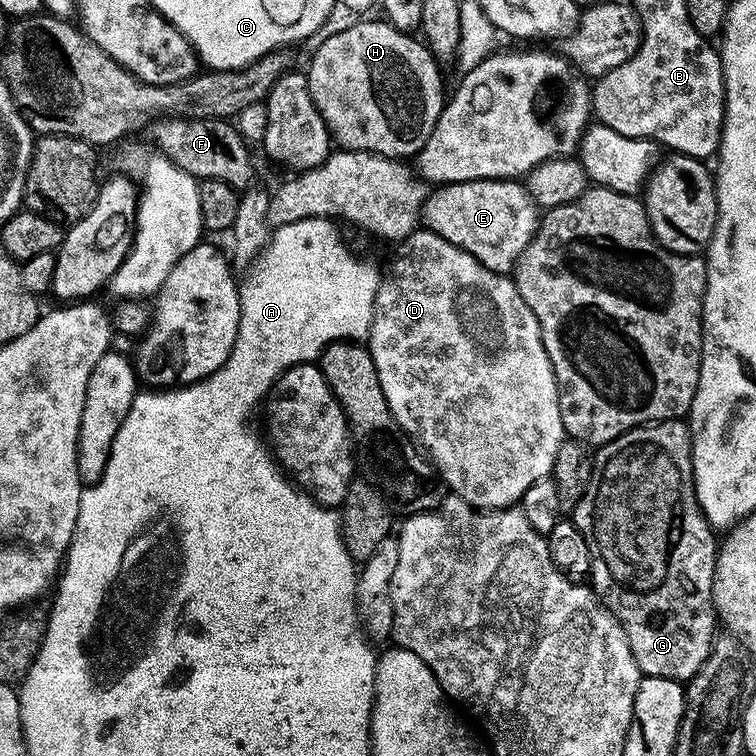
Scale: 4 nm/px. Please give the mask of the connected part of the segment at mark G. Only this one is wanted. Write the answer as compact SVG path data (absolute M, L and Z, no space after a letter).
M683 419L662 420L655 424L645 424L631 428L629 432L621 434L622 446L626 446L630 442L636 442L636 440L646 440L646 438L660 442L660 436L664 436L664 438L682 436L680 442L676 444L680 448L680 454L674 458L676 464L678 464L680 484L678 484L678 492L676 492L676 498L674 498L672 508L670 508L668 528L666 528L666 538L674 538L672 550L676 550L674 558L672 558L670 576L662 578L656 586L650 586L648 590L630 590L630 584L620 584L620 578L608 578L612 568L608 566L608 562L604 558L604 552L594 550L594 548L598 548L598 546L594 546L596 544L594 540L585 540L591 560L590 587L600 597L601 604L623 626L628 645L632 651L632 657L641 673L648 676L665 676L675 680L695 682L704 673L704 663L712 649L712 642L718 635L718 629L716 629L716 624L718 628L718 613L715 604L712 602L712 585L716 583L718 540L712 537L714 529L709 524L708 519L705 518L703 510L700 509L700 503L696 501L696 482L692 477L692 430Z

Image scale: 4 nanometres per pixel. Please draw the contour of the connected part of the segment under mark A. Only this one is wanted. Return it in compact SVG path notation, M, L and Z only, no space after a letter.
M324 218L311 220L296 220L292 224L283 224L281 228L275 229L271 233L267 247L260 253L255 261L254 270L249 271L242 280L242 291L240 294L240 325L236 341L232 347L232 353L228 355L228 360L216 372L224 376L224 392L232 392L232 400L261 400L271 393L273 384L277 378L294 365L301 362L312 362L319 357L320 353L333 342L360 342L367 337L368 329L372 326L372 311L376 309L376 291L380 285L381 273L376 273L376 268L372 264L367 264L364 260L355 260L352 256L344 256L348 252L346 245L340 241L340 236L331 228L329 221Z

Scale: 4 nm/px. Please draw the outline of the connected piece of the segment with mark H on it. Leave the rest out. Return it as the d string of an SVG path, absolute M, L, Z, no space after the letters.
M360 18L357 24L352 24L349 28L344 28L341 32L336 32L333 36L328 36L316 48L316 53L312 56L312 61L306 67L306 75L308 78L308 89L312 95L314 106L320 112L320 117L324 119L333 141L336 140L341 149L351 150L354 152L372 152L375 156L387 156L389 158L412 158L423 148L424 144L430 138L430 134L434 130L434 126L438 122L438 118L442 114L446 103L446 95L444 96L444 80L440 77L441 67L433 56L427 44L415 40L415 35L400 32L392 24L384 18L379 20L364 20L368 18Z

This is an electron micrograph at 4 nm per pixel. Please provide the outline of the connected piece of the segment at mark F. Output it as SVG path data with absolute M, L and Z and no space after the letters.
M166 116L153 119L150 125L152 125L152 140L157 144L153 145L158 149L160 155L166 157L170 162L174 162L174 166L178 166L178 170L196 177L197 181L217 180L229 184L237 190L244 190L253 183L252 160L248 157L250 148L240 137L235 123L229 122L227 119L196 120Z

